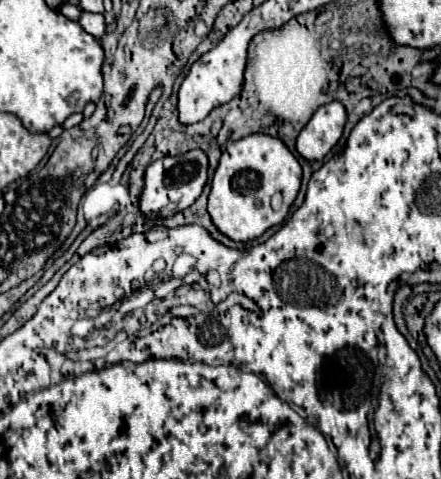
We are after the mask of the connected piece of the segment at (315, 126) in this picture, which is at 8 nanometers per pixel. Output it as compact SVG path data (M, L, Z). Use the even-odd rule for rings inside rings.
M331 101L319 107L297 137L297 151L309 161L321 161L339 141L347 121L343 103Z

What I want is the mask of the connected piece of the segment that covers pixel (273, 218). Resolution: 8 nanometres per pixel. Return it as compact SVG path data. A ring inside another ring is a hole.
M253 133L253 135L247 135L239 141L233 141L221 155L221 161L219 161L219 167L213 175L213 183L211 183L211 193L209 193L209 215L213 219L213 223L217 225L217 229L227 235L229 239L233 241L251 241L251 239L257 239L261 237L269 227L273 225L279 225L285 215L289 213L289 207L293 205L297 193L299 193L299 187L301 187L301 163L297 161L297 157L287 149L287 145L277 139L277 137L271 137L271 135L263 135L263 133ZM275 193L281 193L283 195L283 205L279 211L275 211L271 207L271 197Z

